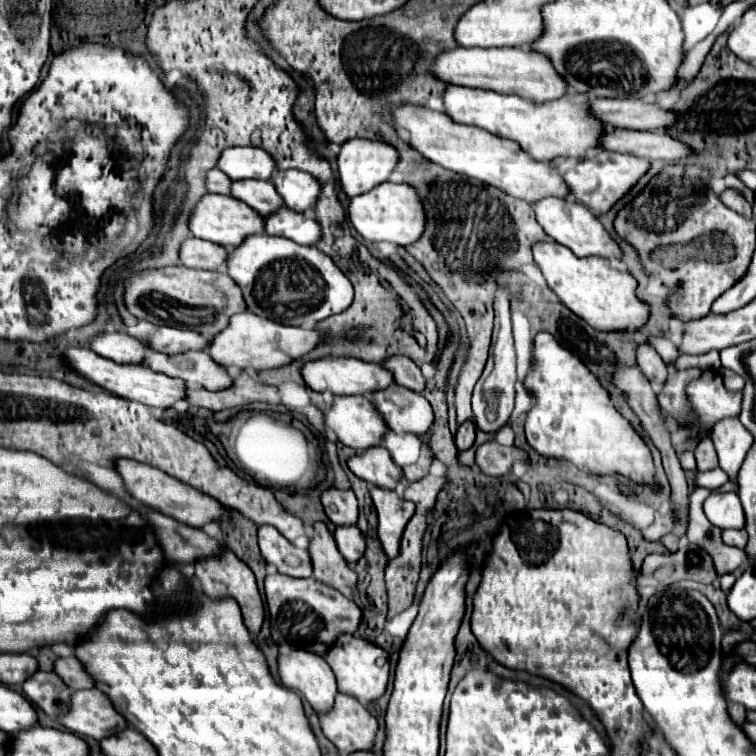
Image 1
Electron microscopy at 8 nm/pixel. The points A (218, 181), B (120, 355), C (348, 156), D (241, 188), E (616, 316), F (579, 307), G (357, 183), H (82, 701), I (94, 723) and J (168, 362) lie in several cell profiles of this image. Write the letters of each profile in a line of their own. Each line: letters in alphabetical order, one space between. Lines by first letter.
A
B
C G
D
E F
H I
J

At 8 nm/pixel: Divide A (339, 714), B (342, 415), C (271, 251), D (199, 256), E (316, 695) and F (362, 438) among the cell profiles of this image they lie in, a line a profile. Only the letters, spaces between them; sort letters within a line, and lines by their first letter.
A
B F
C
D
E

